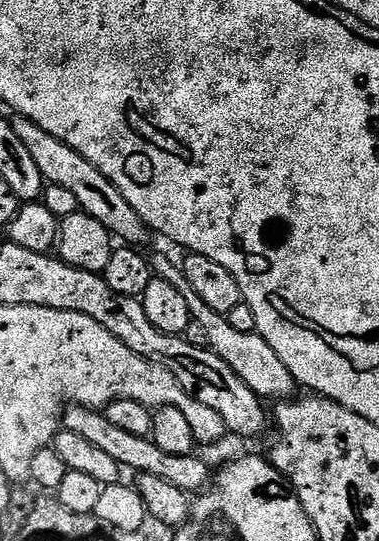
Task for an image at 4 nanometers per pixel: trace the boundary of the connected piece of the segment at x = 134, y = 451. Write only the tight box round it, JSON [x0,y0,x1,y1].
[61,404,212,496]

